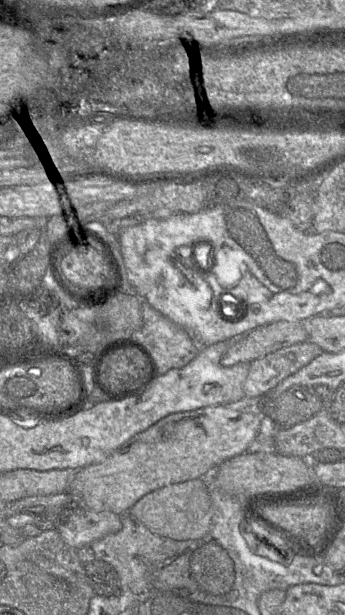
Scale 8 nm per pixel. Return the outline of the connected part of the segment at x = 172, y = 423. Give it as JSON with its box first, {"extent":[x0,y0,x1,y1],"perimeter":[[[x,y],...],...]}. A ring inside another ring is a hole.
{"extent":[68,404,263,515],"perimeter":[[[219,404],[219,405],[209,406],[204,408],[197,408],[192,411],[177,412],[177,413],[170,414],[164,417],[163,419],[161,419],[160,421],[158,421],[157,423],[155,423],[154,425],[150,426],[148,429],[144,430],[143,432],[133,437],[123,447],[115,451],[112,455],[110,455],[105,460],[80,469],[75,479],[71,483],[68,492],[74,498],[75,506],[79,506],[87,510],[98,511],[98,512],[108,511],[117,515],[123,515],[123,514],[129,513],[130,508],[144,495],[168,485],[181,483],[192,479],[198,479],[203,475],[205,475],[209,470],[218,467],[224,461],[247,452],[250,444],[254,440],[259,430],[262,417],[263,417],[263,414],[262,414],[261,408],[234,409],[225,404]]]}

